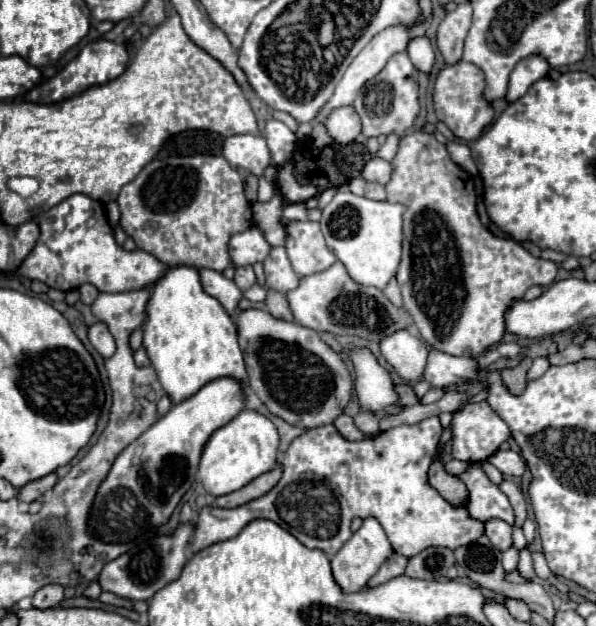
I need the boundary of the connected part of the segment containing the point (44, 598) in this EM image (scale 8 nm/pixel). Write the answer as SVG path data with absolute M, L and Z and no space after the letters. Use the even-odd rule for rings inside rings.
M49 585L37 591L37 595L31 599L31 607L35 609L51 609L57 607L63 599L63 587L61 585Z

